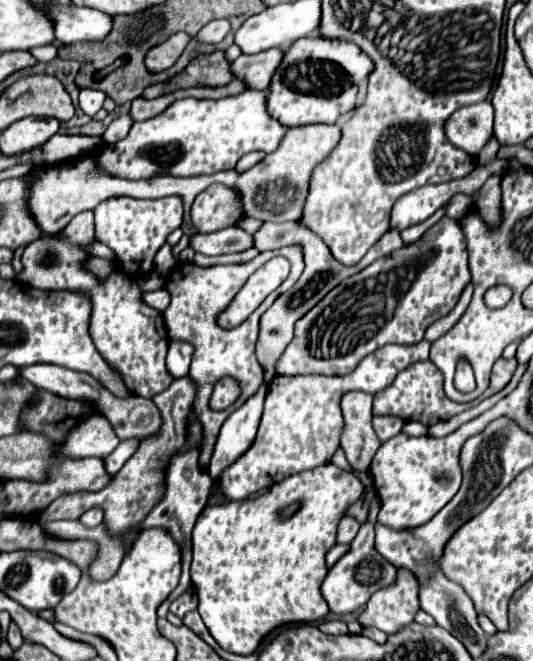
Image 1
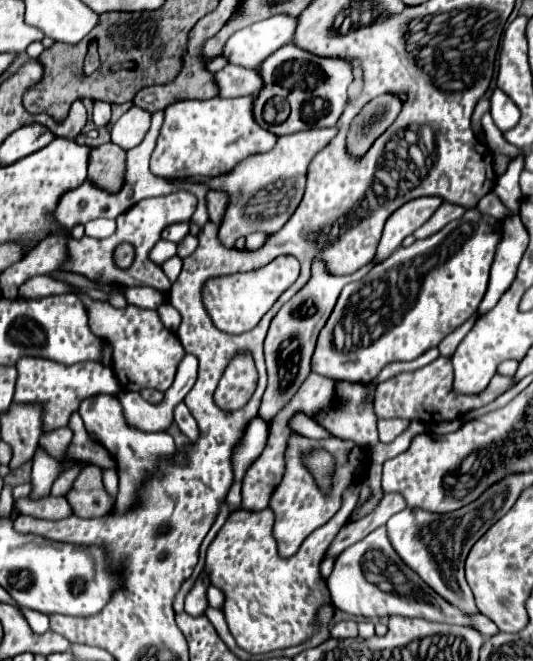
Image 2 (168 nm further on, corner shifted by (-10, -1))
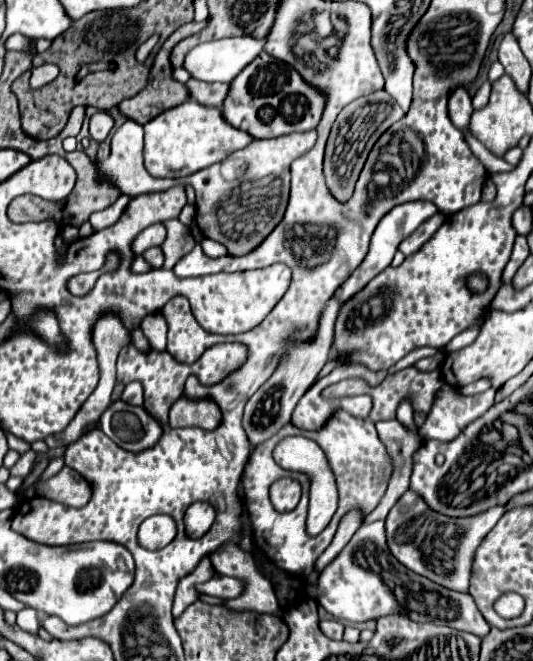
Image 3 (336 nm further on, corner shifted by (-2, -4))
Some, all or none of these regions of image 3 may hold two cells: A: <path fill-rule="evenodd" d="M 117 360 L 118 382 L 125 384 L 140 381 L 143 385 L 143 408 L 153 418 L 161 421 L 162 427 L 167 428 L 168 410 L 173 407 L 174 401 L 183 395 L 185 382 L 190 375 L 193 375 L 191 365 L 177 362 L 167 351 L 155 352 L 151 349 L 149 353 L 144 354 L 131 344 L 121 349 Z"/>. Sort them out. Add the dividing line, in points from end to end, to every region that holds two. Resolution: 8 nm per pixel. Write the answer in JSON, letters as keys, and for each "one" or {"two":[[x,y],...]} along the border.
{"A":"one"}

